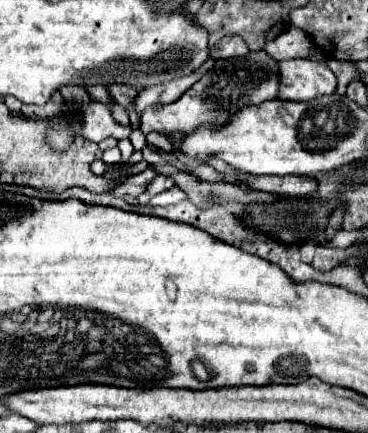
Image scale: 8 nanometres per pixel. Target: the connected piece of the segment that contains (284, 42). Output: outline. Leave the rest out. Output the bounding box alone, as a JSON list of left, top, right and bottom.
[264,26,316,60]

